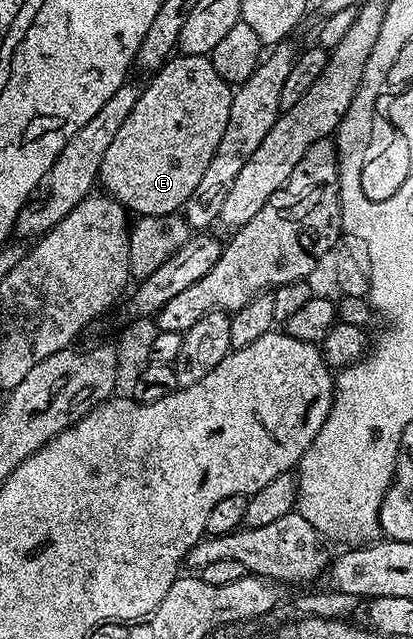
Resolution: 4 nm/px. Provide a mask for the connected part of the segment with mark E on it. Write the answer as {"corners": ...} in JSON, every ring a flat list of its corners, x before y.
{"corners":[[203,54,170,57,146,82,149,83,143,86,135,108,131,108,131,116,127,116,119,132,115,132,115,140,111,140,103,156,99,175,104,193,121,203,126,211,133,213,134,210,137,216,175,213,184,207,187,196,195,192,203,172,207,172,207,164,211,164,219,140,223,140,223,128,227,128,227,116,231,116,234,91,234,87,215,72,212,62]]}

